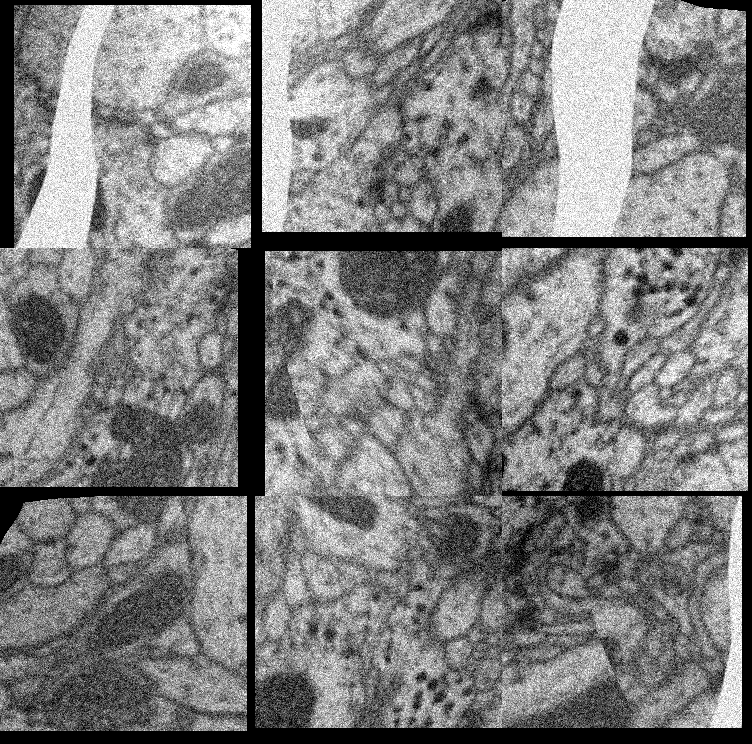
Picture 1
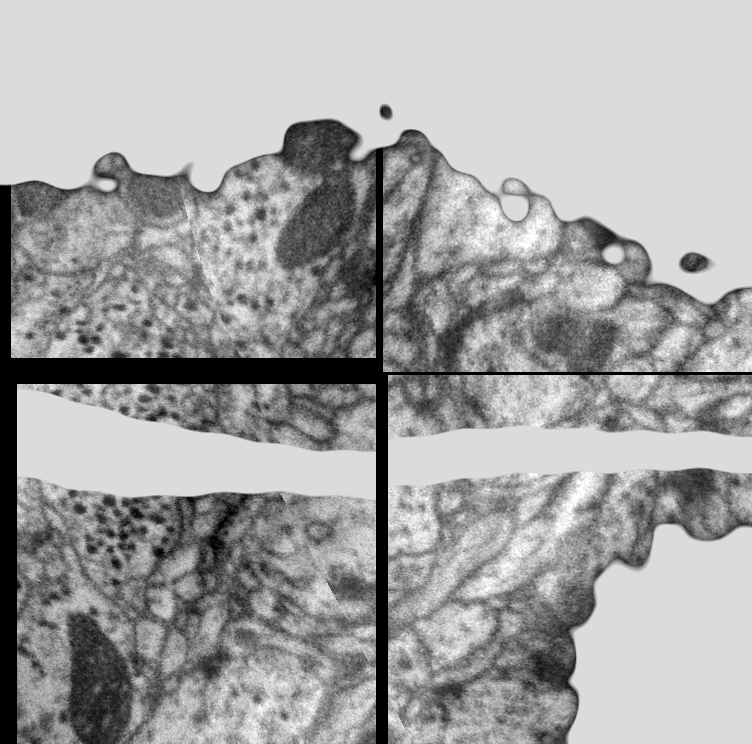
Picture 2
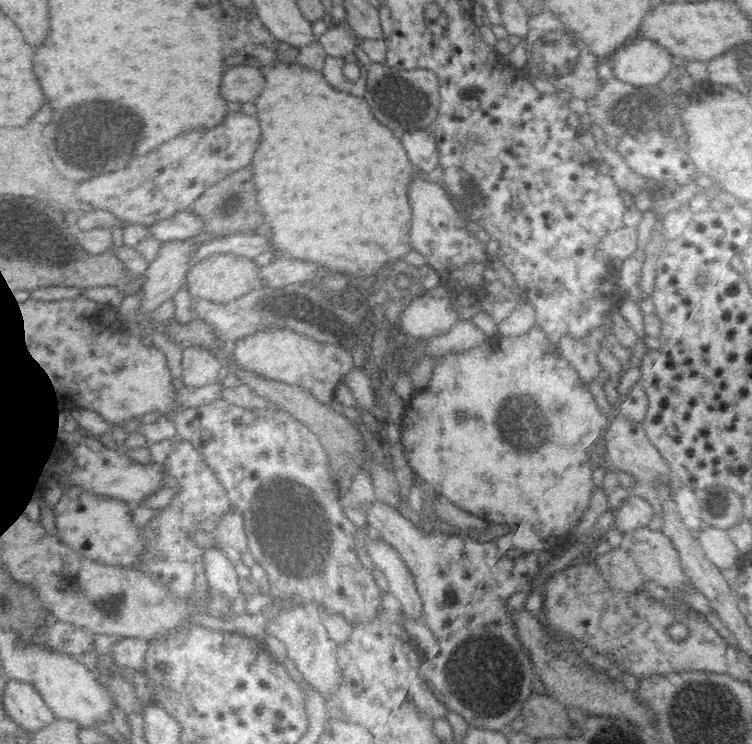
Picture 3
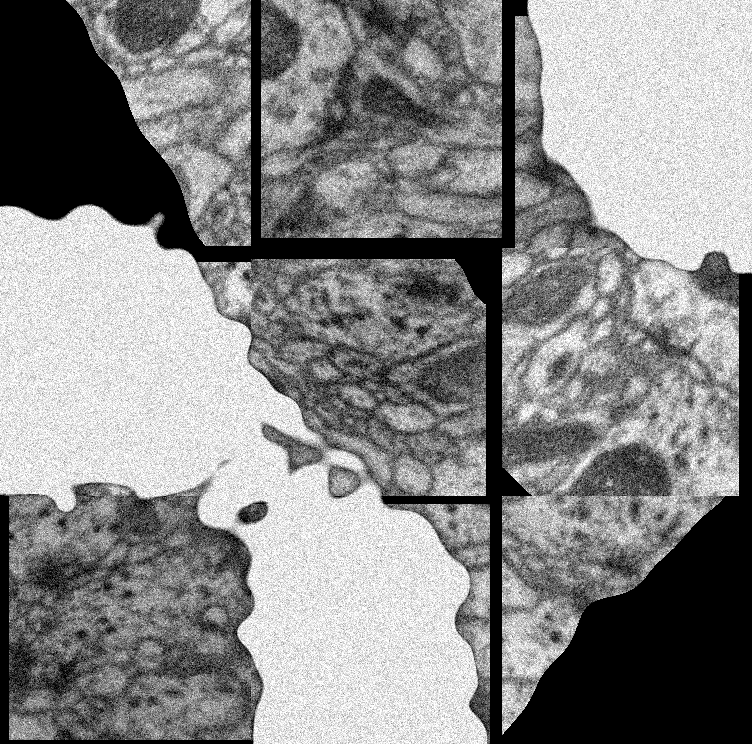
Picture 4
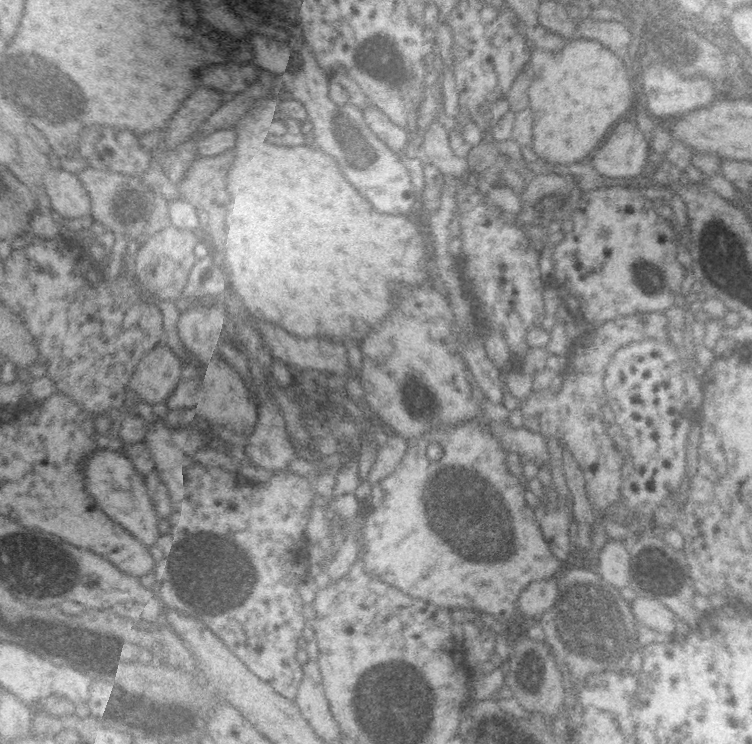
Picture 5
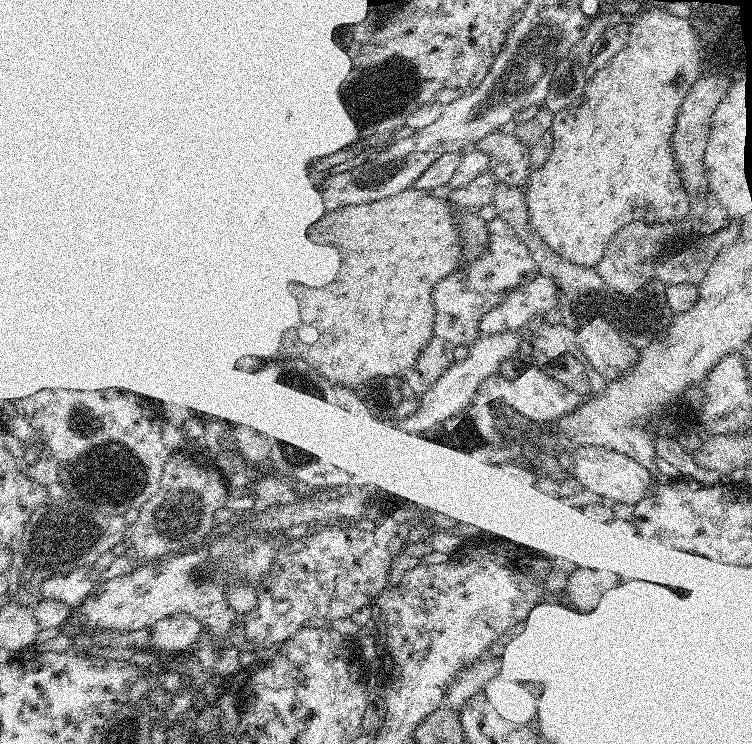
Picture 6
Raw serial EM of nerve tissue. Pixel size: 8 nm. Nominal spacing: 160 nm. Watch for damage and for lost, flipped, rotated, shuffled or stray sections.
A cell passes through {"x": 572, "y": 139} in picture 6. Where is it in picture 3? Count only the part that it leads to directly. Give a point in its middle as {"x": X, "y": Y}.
{"x": 125, "y": 39}

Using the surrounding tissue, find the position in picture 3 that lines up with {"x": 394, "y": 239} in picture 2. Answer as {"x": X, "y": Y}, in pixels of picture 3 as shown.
{"x": 421, "y": 211}

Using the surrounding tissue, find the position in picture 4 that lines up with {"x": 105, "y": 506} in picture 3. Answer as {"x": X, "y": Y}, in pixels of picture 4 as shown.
{"x": 522, "y": 627}

